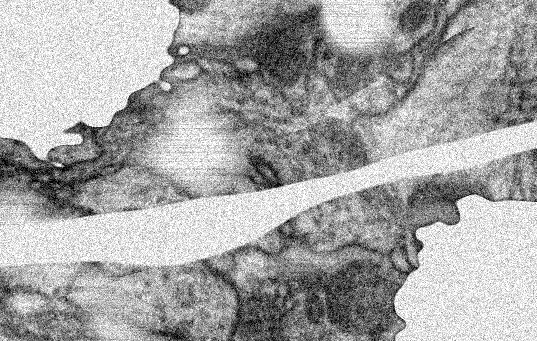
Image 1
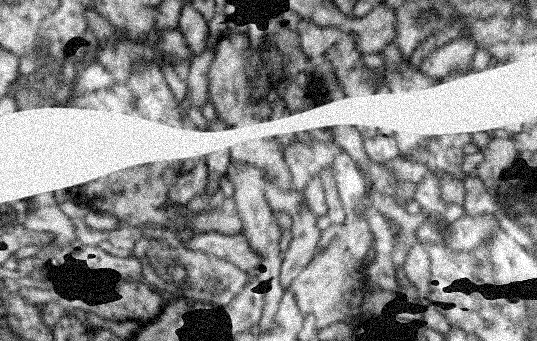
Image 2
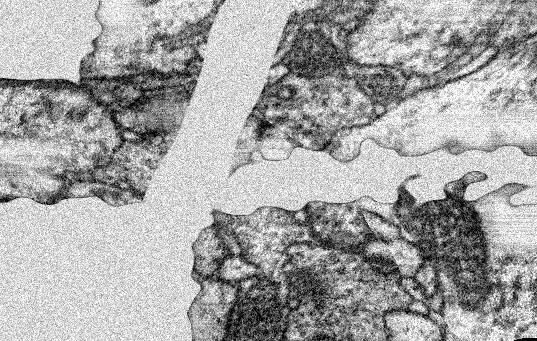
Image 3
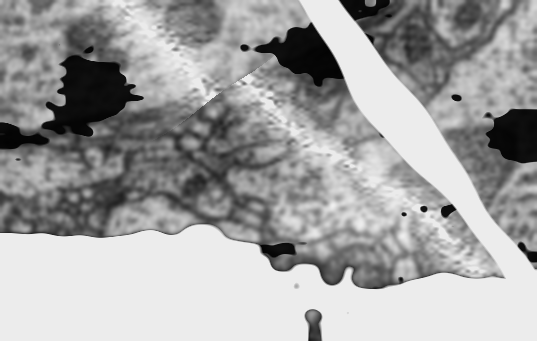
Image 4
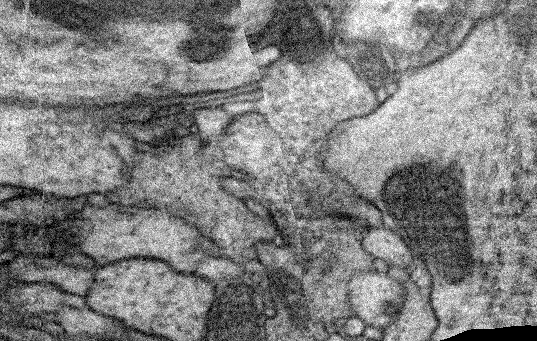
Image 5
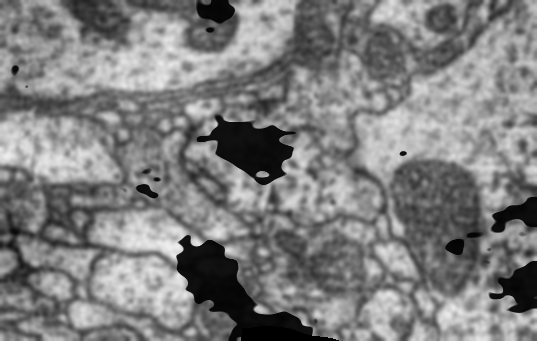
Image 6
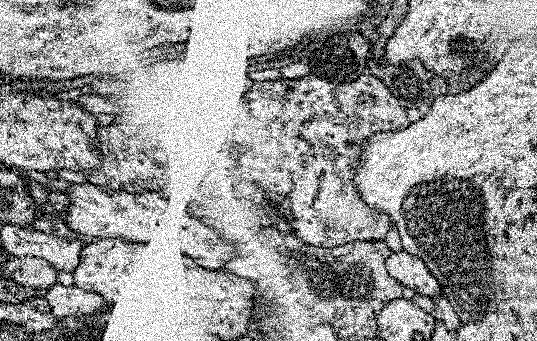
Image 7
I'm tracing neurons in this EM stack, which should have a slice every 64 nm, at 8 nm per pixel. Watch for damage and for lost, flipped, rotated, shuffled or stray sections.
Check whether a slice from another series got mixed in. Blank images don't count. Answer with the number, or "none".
2

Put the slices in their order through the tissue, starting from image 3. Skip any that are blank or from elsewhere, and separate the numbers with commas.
3, 5, 7, 6, 1, 4

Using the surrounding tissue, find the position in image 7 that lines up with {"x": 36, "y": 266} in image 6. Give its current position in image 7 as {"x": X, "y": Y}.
{"x": 23, "y": 255}

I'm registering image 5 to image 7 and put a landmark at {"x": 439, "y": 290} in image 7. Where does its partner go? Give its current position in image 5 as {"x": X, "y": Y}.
{"x": 415, "y": 263}

